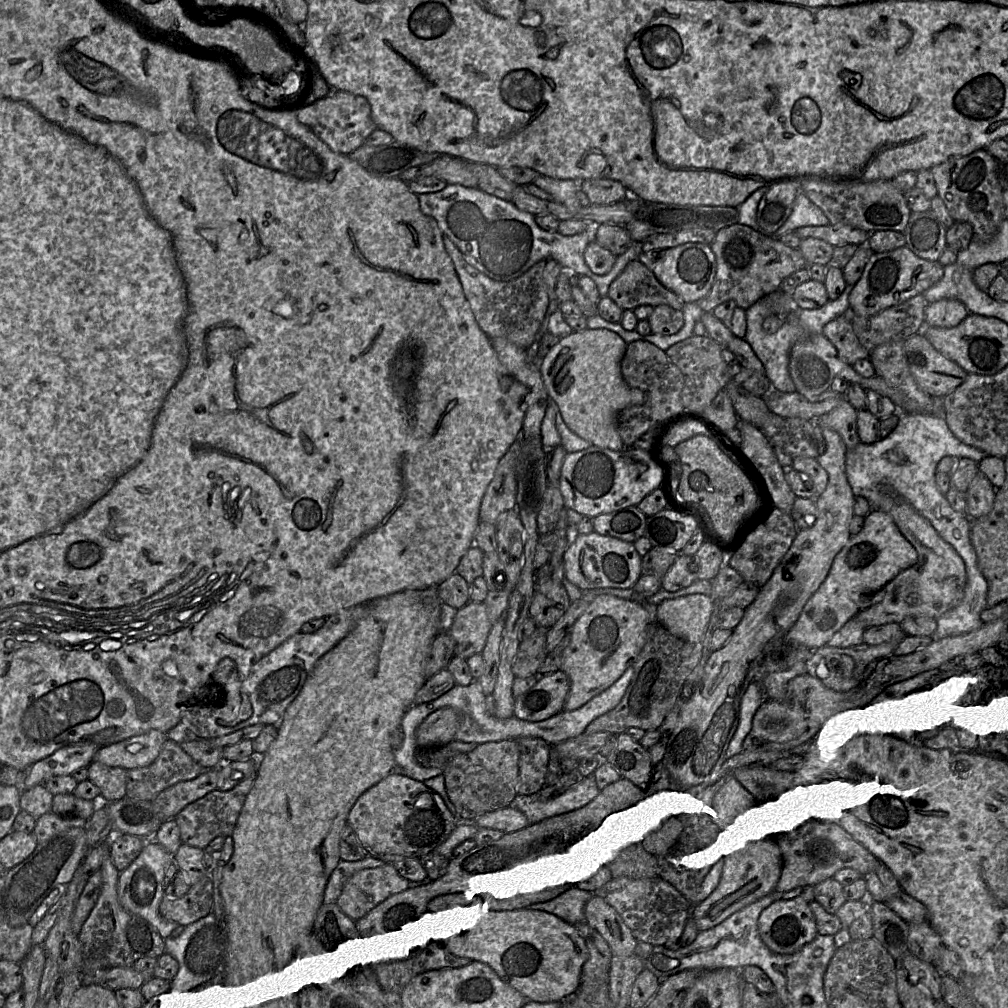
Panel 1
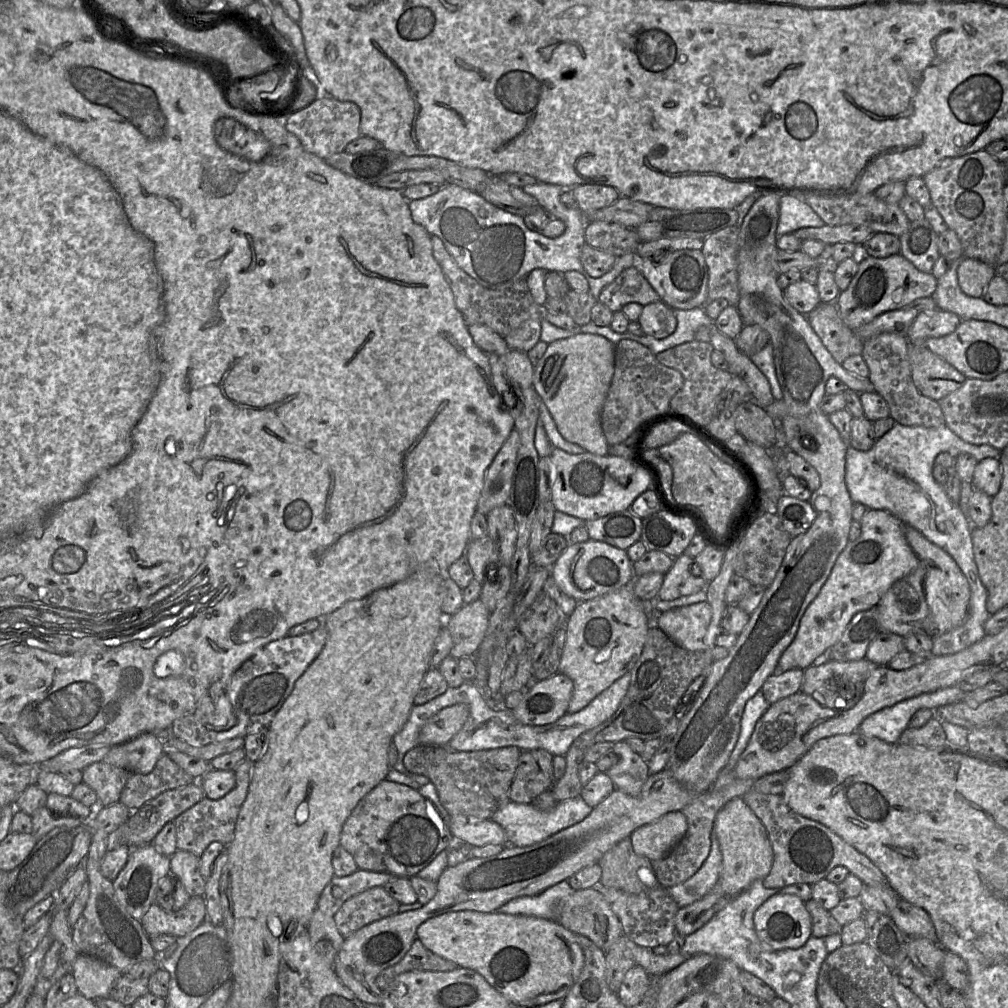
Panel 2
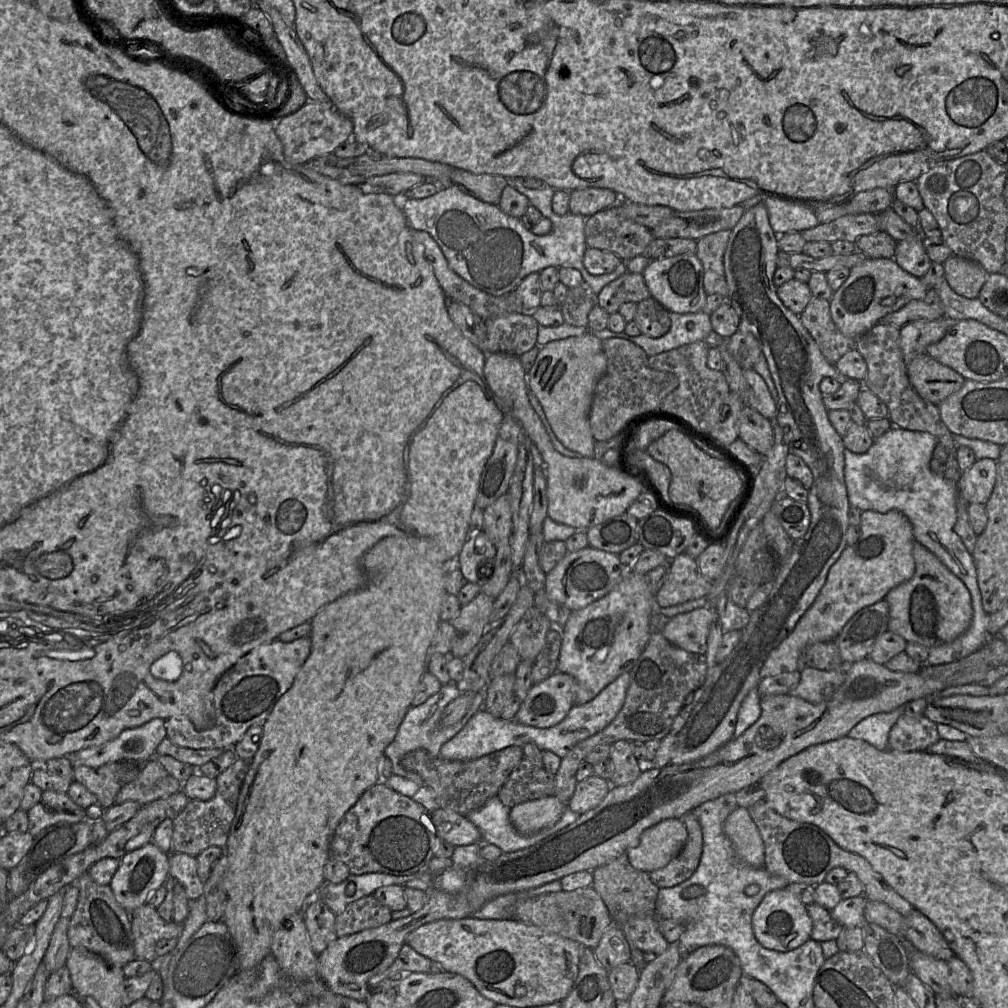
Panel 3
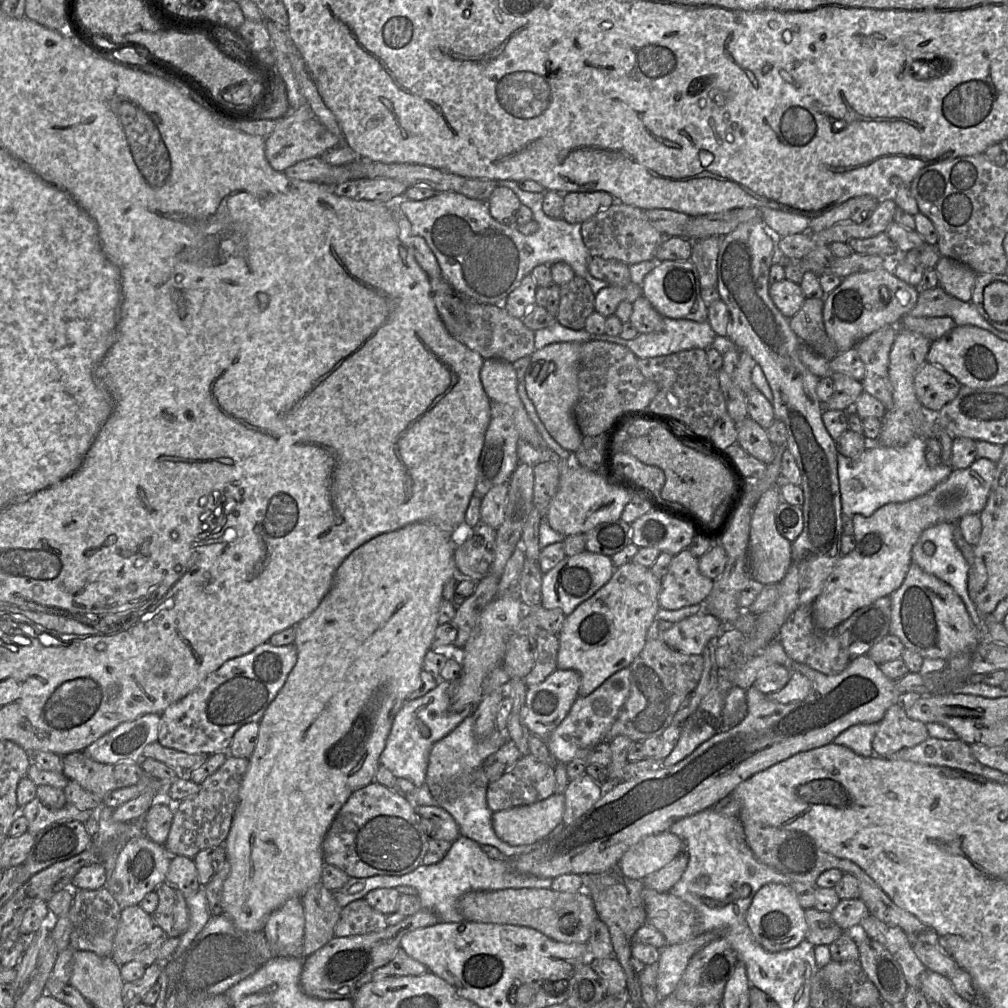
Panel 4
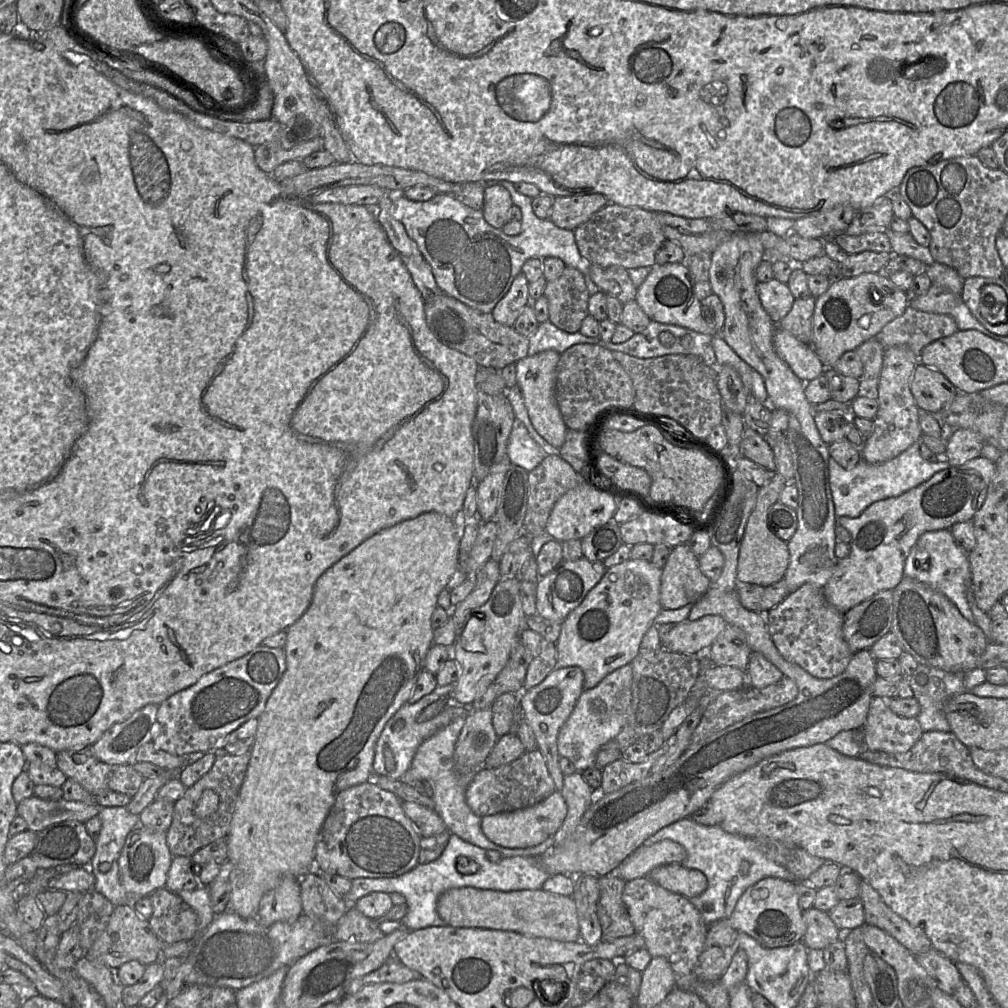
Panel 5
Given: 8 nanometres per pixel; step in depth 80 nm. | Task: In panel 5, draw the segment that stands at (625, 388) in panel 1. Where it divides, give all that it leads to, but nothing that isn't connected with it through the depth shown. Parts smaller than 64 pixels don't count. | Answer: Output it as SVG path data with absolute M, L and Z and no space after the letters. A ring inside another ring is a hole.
M546 350L532 356L527 355L515 363L517 385L522 392L529 419L537 433L557 448L564 444L568 430L555 398L556 371L560 355L554 350Z

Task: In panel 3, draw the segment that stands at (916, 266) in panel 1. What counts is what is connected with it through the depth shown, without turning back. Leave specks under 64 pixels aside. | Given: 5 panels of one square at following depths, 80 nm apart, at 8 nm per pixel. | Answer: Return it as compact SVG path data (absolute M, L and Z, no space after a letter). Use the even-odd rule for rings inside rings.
M866 258L850 270L847 280L834 291L829 300L831 317L842 334L858 338L887 314L923 298L928 289L920 278L904 271L893 258Z

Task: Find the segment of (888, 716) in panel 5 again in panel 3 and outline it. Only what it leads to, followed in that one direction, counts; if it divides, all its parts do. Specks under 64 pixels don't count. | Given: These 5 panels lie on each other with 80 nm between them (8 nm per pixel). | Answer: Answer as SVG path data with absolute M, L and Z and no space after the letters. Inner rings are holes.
M903 713L889 732L888 749L898 752L925 751L938 740L940 740L940 737L935 722L924 716L912 717Z

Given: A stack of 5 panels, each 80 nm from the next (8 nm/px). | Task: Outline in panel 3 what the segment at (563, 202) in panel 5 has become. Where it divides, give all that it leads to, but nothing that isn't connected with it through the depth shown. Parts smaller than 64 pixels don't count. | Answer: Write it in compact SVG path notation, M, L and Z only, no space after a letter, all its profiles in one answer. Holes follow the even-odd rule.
M584 188L570 192L569 213L584 218L619 203L620 196L607 188Z

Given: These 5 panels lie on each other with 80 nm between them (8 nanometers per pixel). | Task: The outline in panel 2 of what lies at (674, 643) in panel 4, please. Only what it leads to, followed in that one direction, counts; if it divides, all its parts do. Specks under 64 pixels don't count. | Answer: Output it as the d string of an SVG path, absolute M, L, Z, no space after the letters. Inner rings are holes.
M704 601L662 612L658 627L680 647L690 651L700 651L706 647L705 636L711 619L711 606L707 601Z

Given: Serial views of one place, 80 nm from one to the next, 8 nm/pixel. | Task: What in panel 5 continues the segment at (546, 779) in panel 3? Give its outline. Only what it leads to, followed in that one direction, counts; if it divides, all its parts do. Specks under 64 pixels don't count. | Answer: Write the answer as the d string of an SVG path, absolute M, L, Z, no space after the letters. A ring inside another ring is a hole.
M526 751L515 761L488 769L480 767L466 790L466 802L479 817L512 812L540 803L555 791L544 756L540 751Z

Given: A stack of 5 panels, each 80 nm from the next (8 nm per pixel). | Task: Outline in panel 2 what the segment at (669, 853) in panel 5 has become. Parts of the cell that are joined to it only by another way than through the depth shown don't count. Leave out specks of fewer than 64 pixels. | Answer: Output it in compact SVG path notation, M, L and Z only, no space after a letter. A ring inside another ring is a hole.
M672 811L636 829L630 839L637 855L655 861L668 855L686 831L687 821L683 813Z

